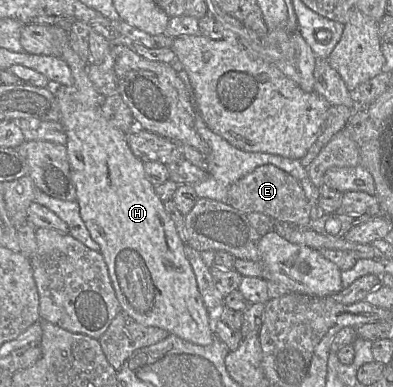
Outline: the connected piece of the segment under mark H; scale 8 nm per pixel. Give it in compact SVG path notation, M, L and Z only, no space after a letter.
M70 44L66 46L62 52L61 59L65 61L72 73L73 84L71 86L52 86L54 87L54 96L57 100L60 119L59 122L63 126L67 135L66 150L68 155L68 162L70 165L70 174L73 184L76 189L76 201L79 204L80 215L85 223L92 239L99 244L100 253L108 267L109 276L114 287L116 297L119 301L122 311L126 312L138 323L145 326L154 326L162 328L168 331L170 334L174 334L183 340L191 342L193 344L207 346L214 340L213 331L213 316L209 313L204 305L202 296L197 286L196 276L193 272L191 264L185 255L185 241L180 233L177 231L174 222L164 209L164 203L160 200L155 192L155 187L148 181L145 176L144 162L137 158L129 148L127 142L127 134L118 128L112 126L101 114L101 104L106 97L99 94L93 87L88 77L89 62L82 60L79 55L71 48Z

